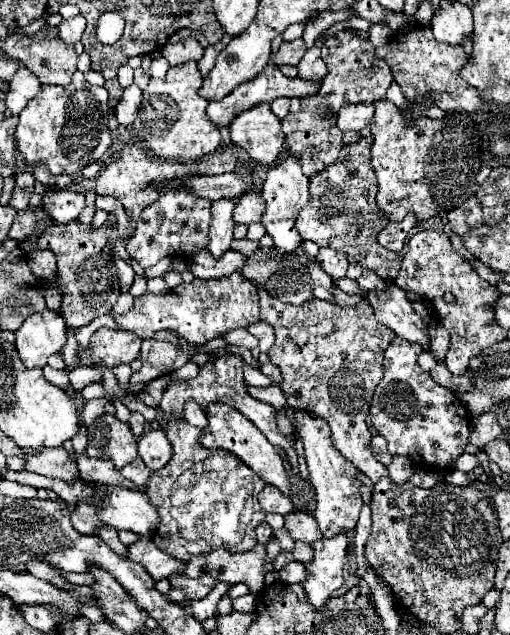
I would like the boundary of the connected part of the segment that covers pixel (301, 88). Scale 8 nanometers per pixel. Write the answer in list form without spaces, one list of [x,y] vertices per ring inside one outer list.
[[[267,64],[267,68],[263,68],[263,72],[259,72],[259,76],[255,76],[253,80],[245,82],[245,84],[239,84],[237,88],[233,88],[233,92],[229,92],[223,100],[211,100],[209,106],[207,106],[207,116],[211,118],[211,122],[215,126],[229,126],[231,120],[243,112],[243,110],[249,110],[257,104],[263,104],[263,102],[273,102],[275,98],[279,96],[287,96],[287,98],[303,98],[303,96],[311,96],[311,94],[317,94],[319,92],[319,86],[321,86],[321,80],[305,80],[305,78],[287,78],[285,74],[281,74],[281,70],[273,64]]]

